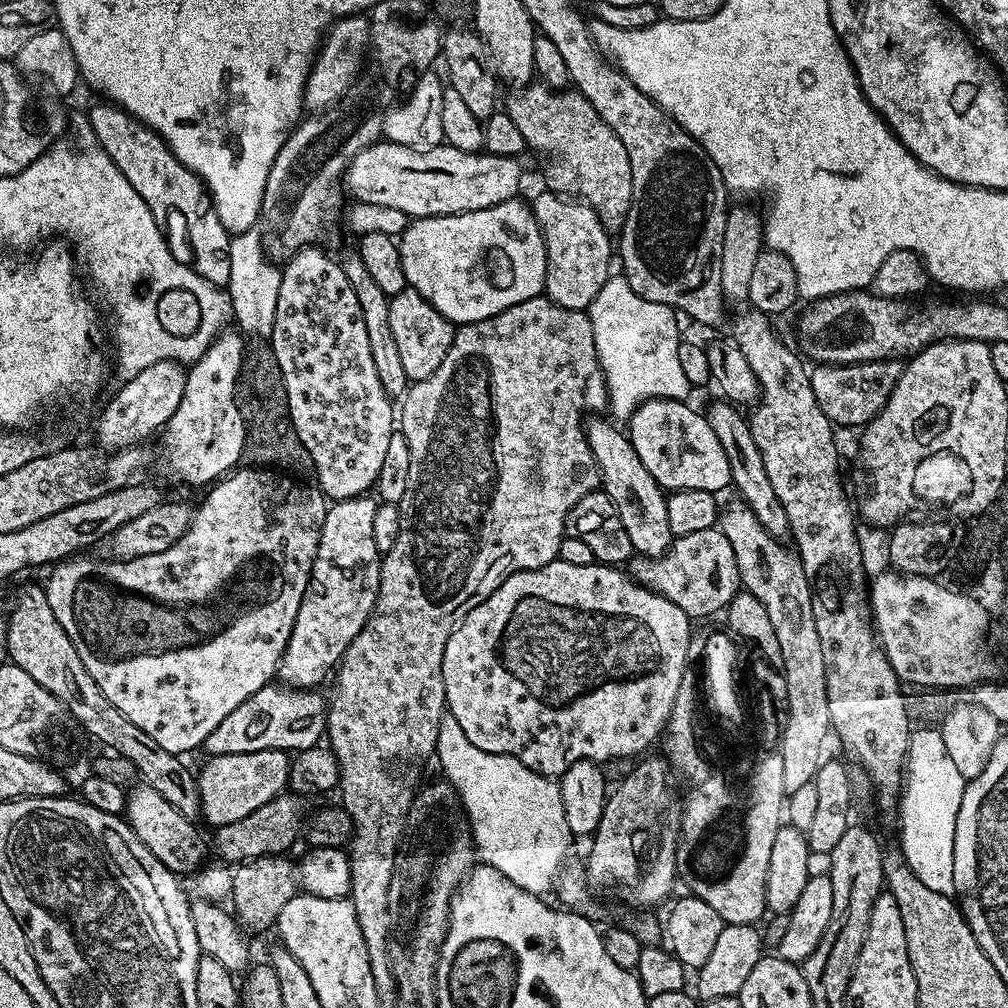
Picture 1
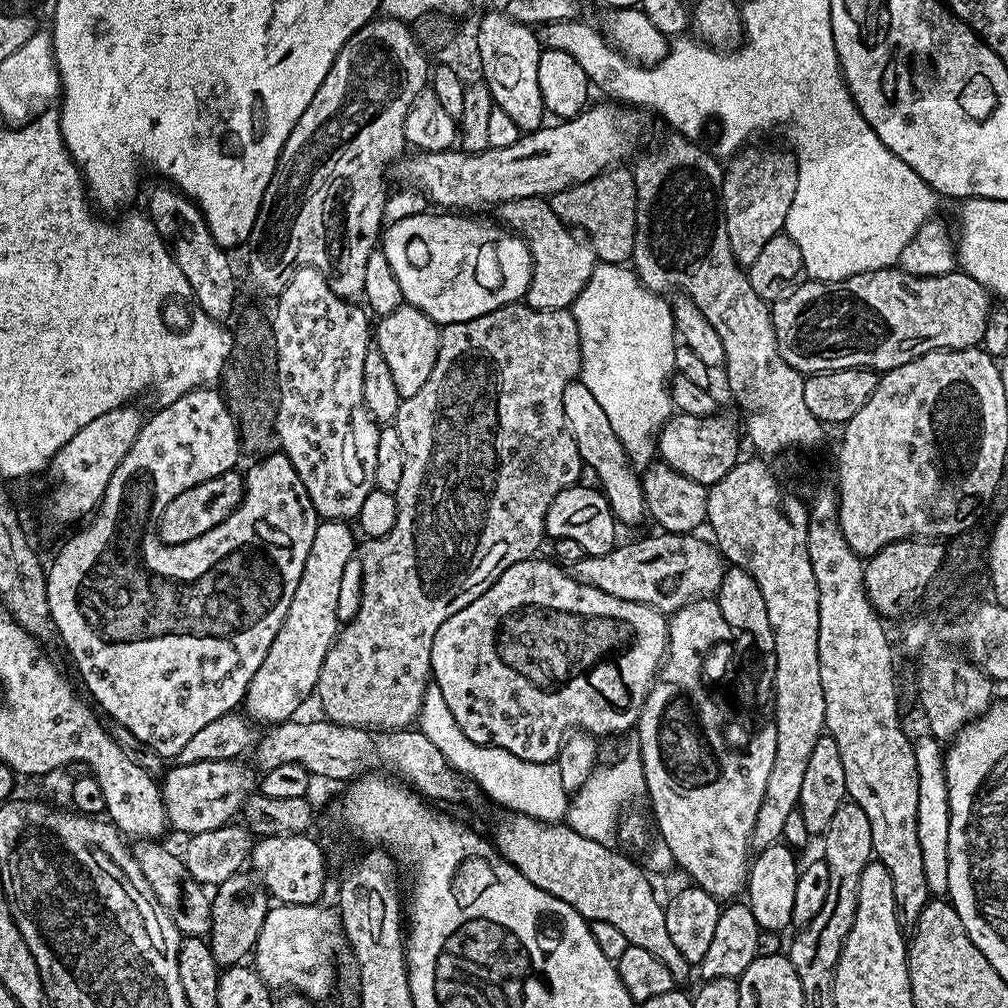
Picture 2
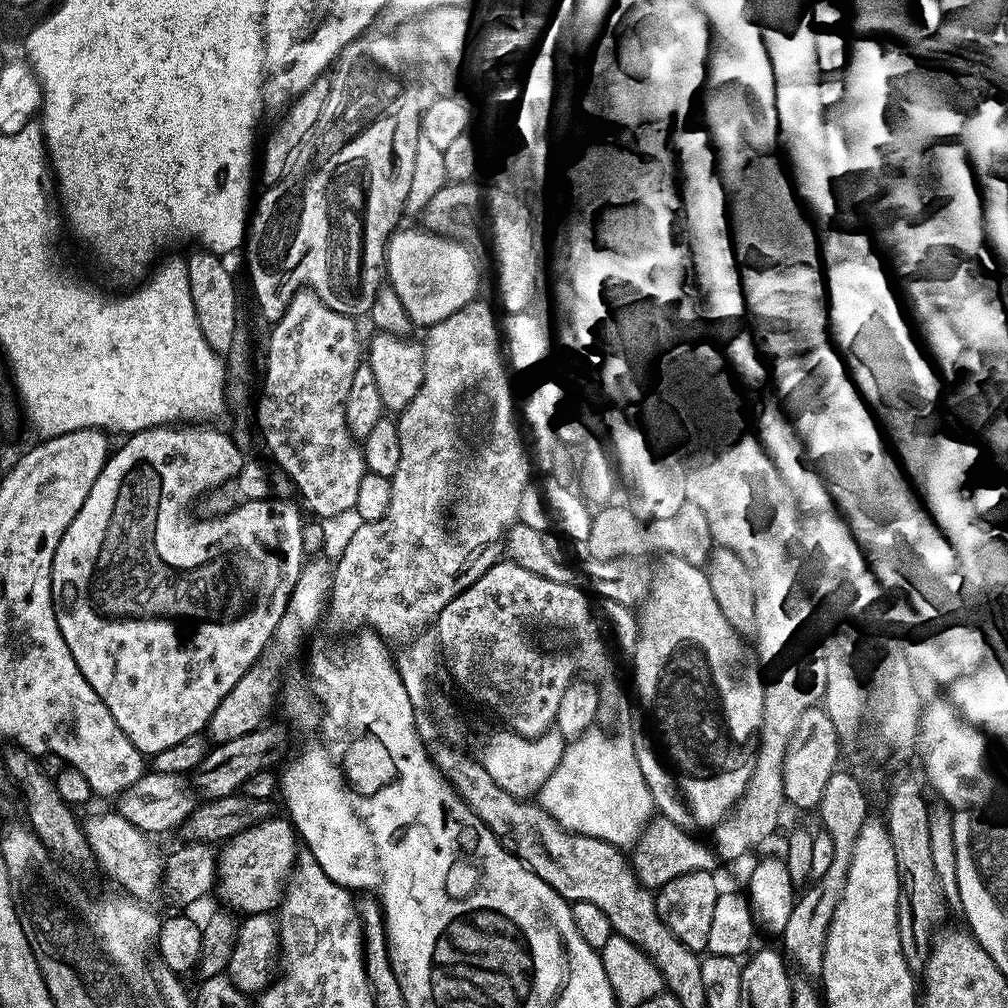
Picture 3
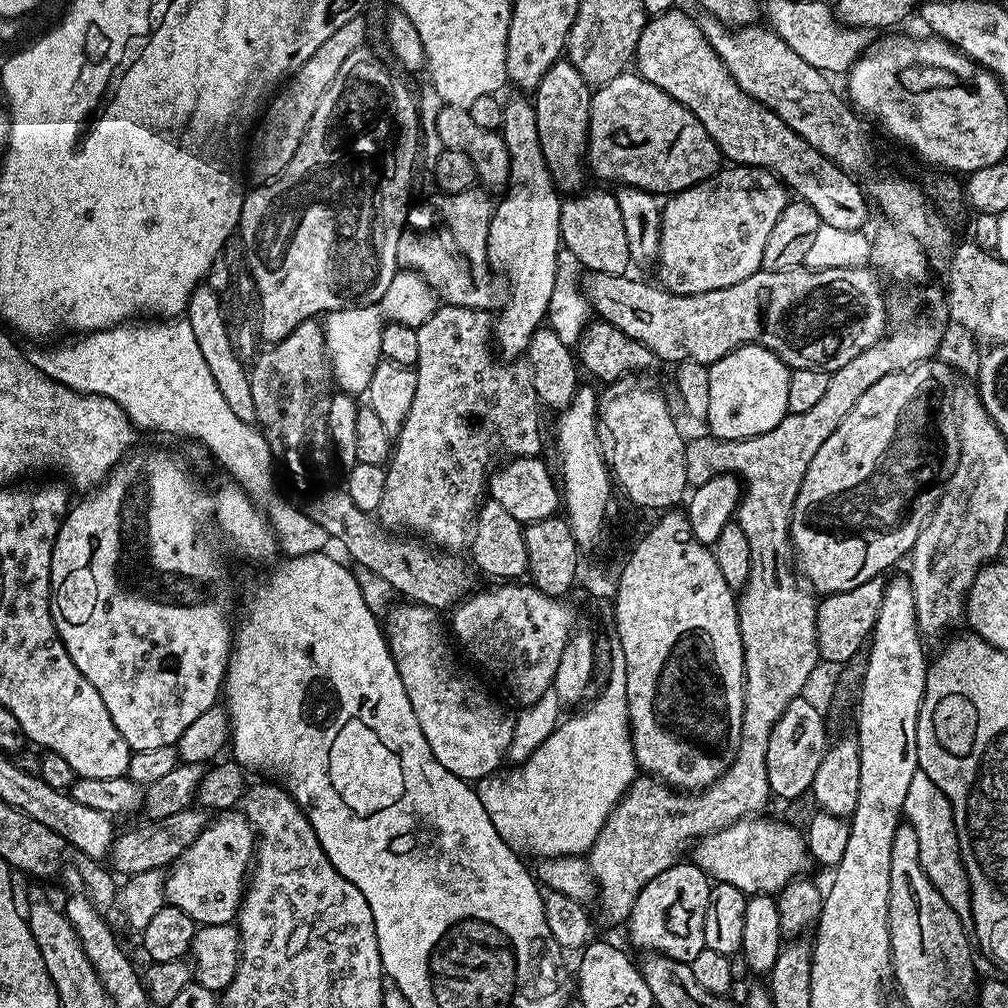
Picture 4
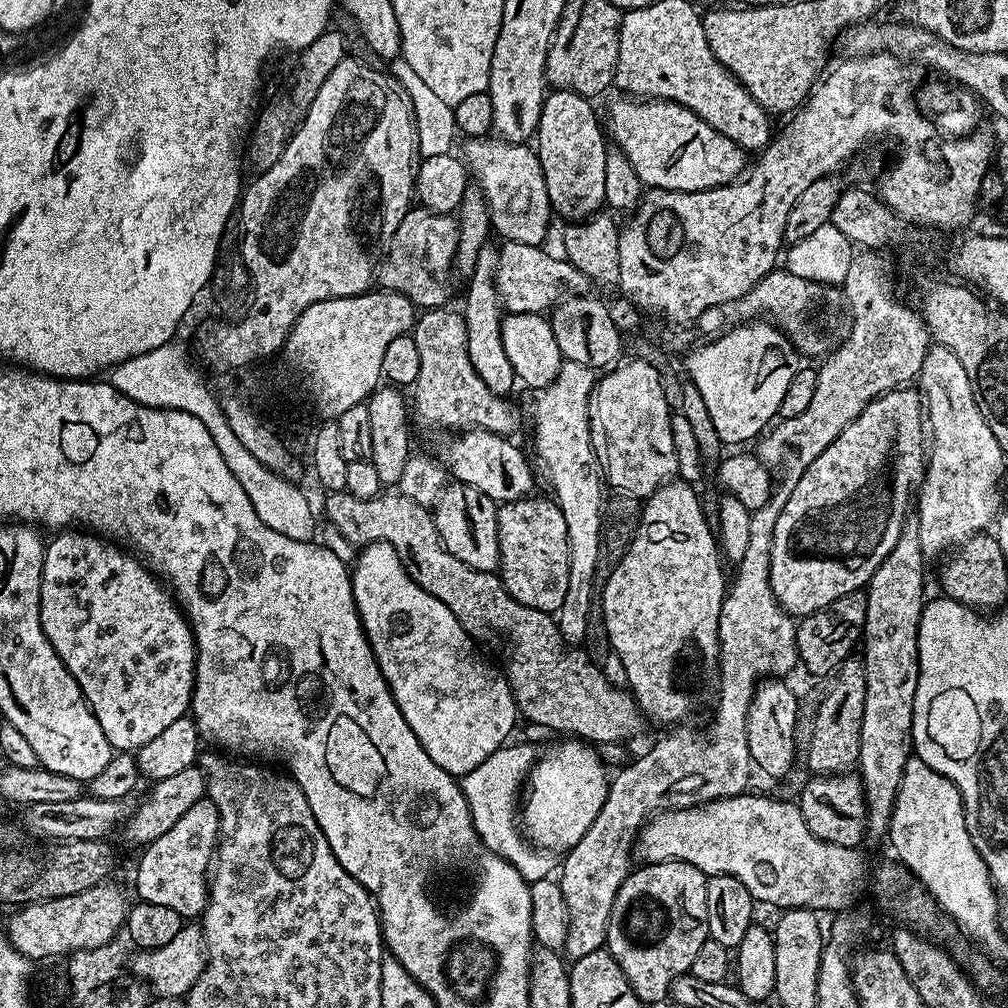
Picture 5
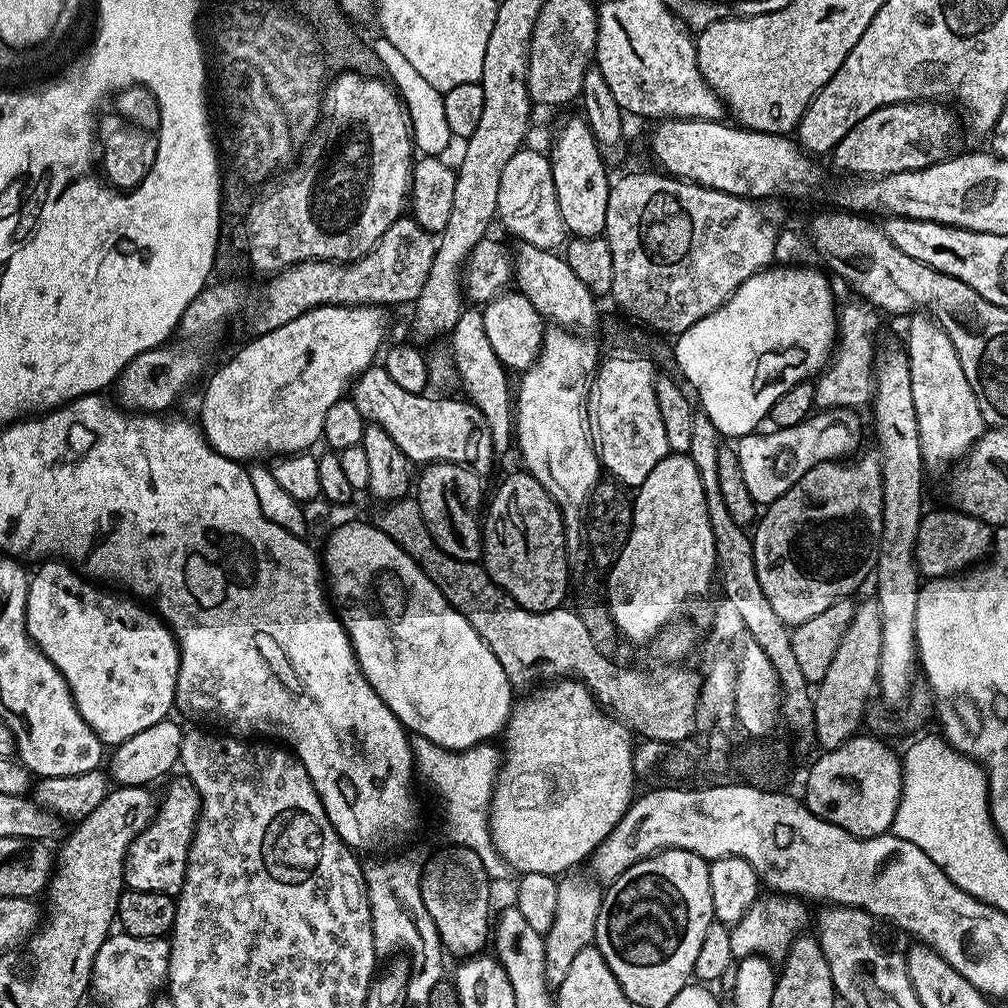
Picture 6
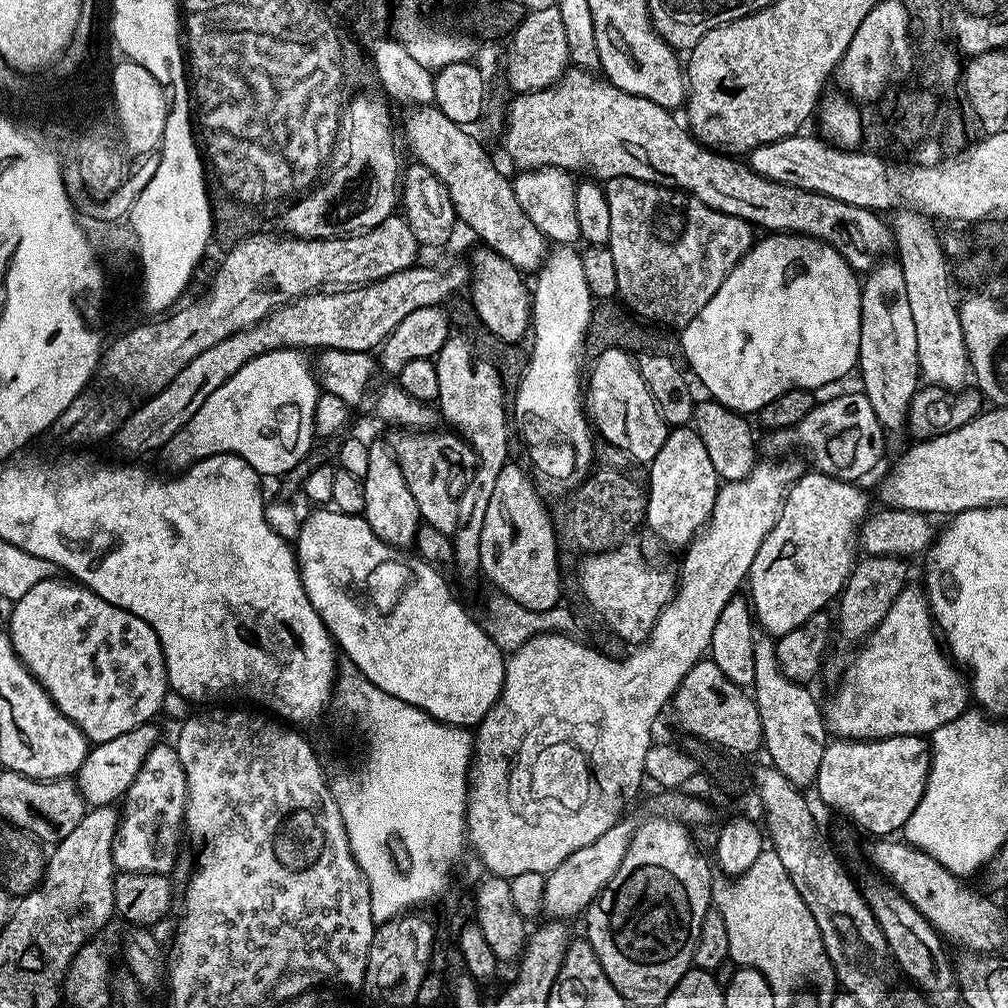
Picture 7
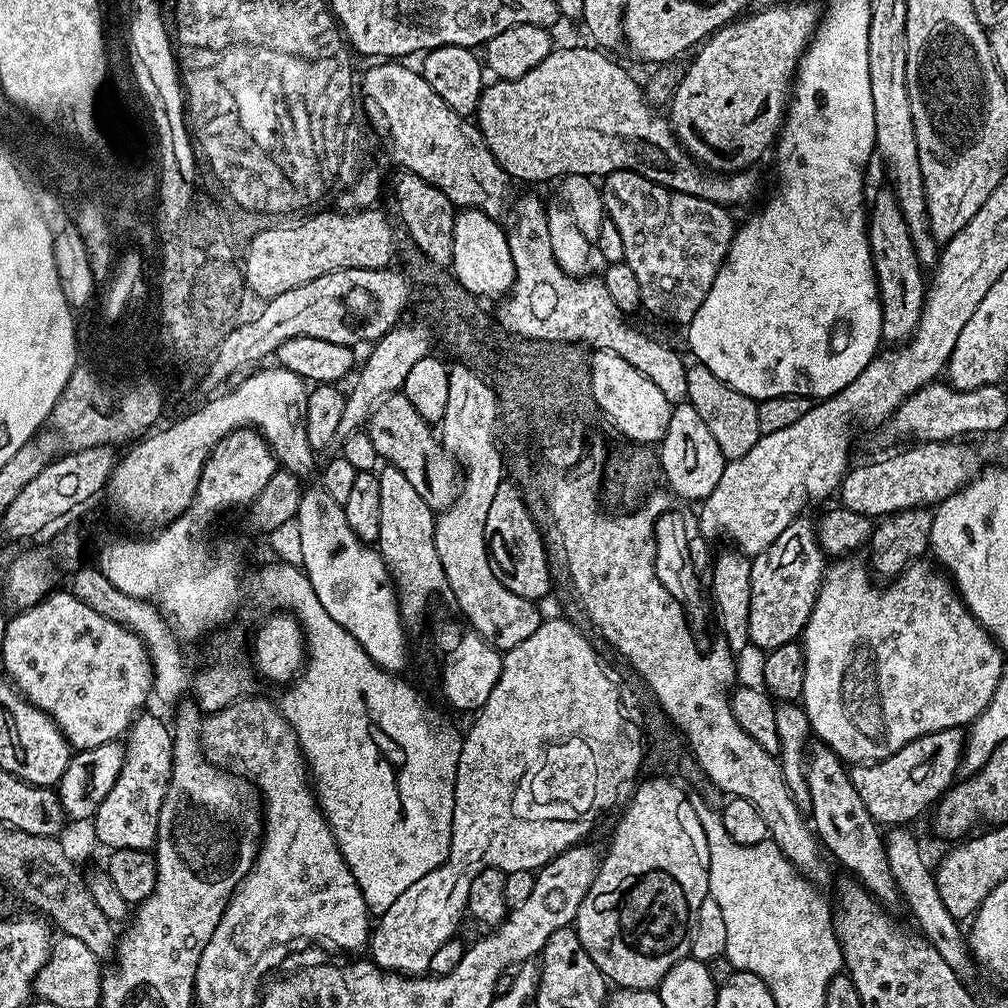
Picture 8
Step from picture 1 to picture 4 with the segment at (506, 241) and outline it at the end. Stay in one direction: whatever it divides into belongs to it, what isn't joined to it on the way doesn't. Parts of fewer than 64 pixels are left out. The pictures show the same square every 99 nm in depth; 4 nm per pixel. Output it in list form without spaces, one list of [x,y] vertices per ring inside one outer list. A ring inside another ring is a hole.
[[[400,270],[378,303],[327,313],[322,320],[322,339],[335,387],[349,394],[367,393],[370,374],[374,374],[382,360],[380,347],[384,327],[391,322],[418,329],[426,318],[436,312],[437,307],[438,297],[423,276],[411,270]]]

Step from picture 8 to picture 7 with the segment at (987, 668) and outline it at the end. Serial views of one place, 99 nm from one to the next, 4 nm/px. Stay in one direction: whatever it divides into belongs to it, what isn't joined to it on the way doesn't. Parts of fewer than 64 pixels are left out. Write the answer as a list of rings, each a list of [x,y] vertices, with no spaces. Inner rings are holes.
[[[912,587],[901,590],[886,618],[882,618],[872,635],[863,641],[854,669],[845,670],[845,678],[852,680],[856,676],[856,682],[852,705],[843,701],[830,711],[835,724],[840,724],[835,732],[837,737],[847,738],[852,732],[860,732],[860,740],[864,740],[864,732],[872,732],[868,720],[884,720],[884,738],[924,736],[969,711],[969,681],[942,647],[928,609],[927,595],[919,587]],[[868,712],[872,712],[872,716],[868,716]],[[880,712],[884,712],[884,716],[880,716]]]

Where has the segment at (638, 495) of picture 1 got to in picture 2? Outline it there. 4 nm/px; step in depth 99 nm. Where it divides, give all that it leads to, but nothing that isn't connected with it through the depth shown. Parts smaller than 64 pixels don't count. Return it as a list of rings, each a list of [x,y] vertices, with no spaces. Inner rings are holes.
[[[573,382],[566,386],[564,391],[564,413],[568,418],[568,426],[576,438],[576,445],[580,450],[587,467],[596,471],[599,487],[604,496],[610,502],[612,513],[616,515],[621,525],[636,524],[648,511],[648,502],[644,497],[644,482],[641,473],[633,468],[632,461],[618,434],[614,432],[614,426],[610,426],[610,418],[606,416],[606,410],[598,404],[594,394],[586,390],[586,386],[579,382]]]

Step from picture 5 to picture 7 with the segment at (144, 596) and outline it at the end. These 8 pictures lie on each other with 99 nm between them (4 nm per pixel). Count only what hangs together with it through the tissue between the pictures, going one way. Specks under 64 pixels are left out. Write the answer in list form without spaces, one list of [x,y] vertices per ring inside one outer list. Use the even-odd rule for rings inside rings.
[[[53,578],[38,582],[38,586],[30,586],[30,590],[26,590],[26,594],[22,594],[22,598],[18,598],[11,605],[12,617],[8,620],[6,631],[12,640],[12,645],[18,654],[18,658],[28,667],[32,677],[48,691],[48,697],[58,706],[58,710],[62,710],[62,714],[66,714],[66,718],[70,718],[70,722],[74,722],[74,726],[78,726],[78,730],[89,742],[97,745],[102,742],[110,742],[110,738],[118,738],[118,734],[126,734],[130,730],[147,724],[153,719],[152,715],[164,704],[164,695],[169,695],[170,692],[168,671],[164,665],[164,655],[162,654],[162,646],[160,645],[158,634],[154,634],[152,627],[146,622],[142,622],[142,618],[138,618],[134,614],[130,614],[126,610],[106,602],[101,596],[94,594],[79,583],[69,583],[59,580],[59,578]]]

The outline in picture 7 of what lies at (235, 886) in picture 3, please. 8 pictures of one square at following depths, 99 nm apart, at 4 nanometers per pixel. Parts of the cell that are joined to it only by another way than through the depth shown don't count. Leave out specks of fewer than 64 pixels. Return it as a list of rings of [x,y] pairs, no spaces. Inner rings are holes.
[[[158,742],[146,756],[138,778],[122,797],[120,825],[112,847],[112,857],[122,872],[149,872],[168,876],[180,856],[180,828],[185,827],[184,807],[188,805],[188,783],[175,747]]]

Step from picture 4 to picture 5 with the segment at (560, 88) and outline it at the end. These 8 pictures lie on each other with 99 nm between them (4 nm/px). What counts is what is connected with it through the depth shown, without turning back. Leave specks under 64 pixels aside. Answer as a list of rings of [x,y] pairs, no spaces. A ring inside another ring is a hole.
[[[552,90],[544,97],[541,120],[534,135],[534,151],[540,160],[542,174],[546,178],[546,194],[552,203],[552,211],[564,222],[579,222],[595,216],[605,207],[606,194],[606,132],[602,120],[596,117],[592,109],[593,101],[586,96],[579,96],[570,90]]]

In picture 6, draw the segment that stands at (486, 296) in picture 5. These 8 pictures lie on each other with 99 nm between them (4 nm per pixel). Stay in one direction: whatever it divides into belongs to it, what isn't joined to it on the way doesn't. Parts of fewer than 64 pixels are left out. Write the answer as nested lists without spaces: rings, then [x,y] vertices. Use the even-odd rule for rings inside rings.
[[[464,310],[450,333],[452,340],[450,359],[458,377],[458,384],[460,380],[461,386],[464,387],[463,395],[476,405],[482,418],[486,418],[486,426],[490,426],[493,449],[500,450],[508,443],[511,445],[514,440],[514,396],[510,388],[508,392],[510,376],[490,346],[486,330],[483,329],[481,313],[472,311],[475,312]]]

